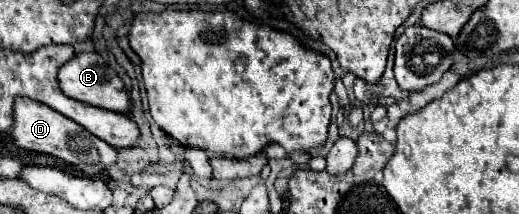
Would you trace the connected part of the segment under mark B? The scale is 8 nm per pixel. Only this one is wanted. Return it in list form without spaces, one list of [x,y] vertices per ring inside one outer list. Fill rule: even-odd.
[[[98,52],[76,54],[68,64],[64,64],[60,68],[58,80],[60,80],[62,92],[66,92],[66,96],[70,96],[74,100],[80,100],[90,106],[106,108],[112,112],[120,112],[120,114],[128,114],[132,110],[132,98],[130,98],[130,92],[126,90],[122,78],[102,60],[102,56]]]

